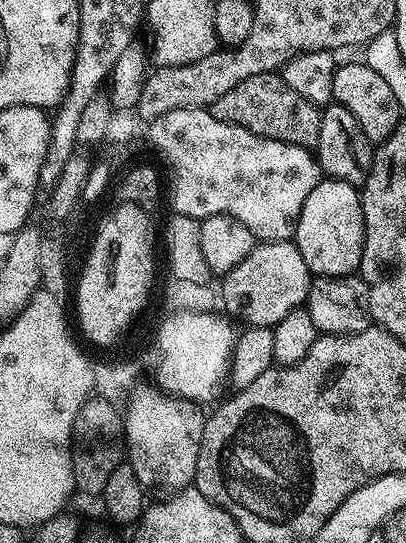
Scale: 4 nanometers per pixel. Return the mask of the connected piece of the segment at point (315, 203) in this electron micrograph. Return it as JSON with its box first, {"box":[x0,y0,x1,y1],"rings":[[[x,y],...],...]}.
{"box":[294,177,364,278],"rings":[[[325,177],[306,196],[298,216],[294,241],[306,268],[313,276],[322,278],[347,278],[355,275],[362,260],[364,243],[364,217],[359,189],[353,183]]]}

